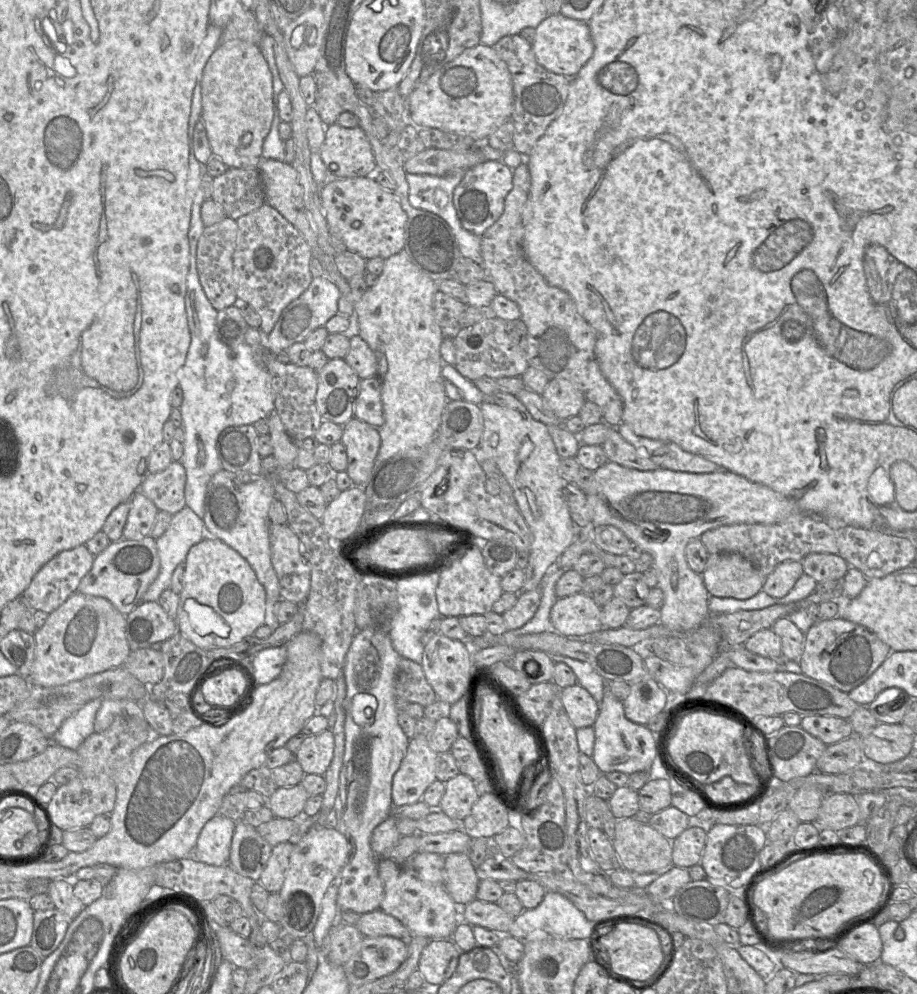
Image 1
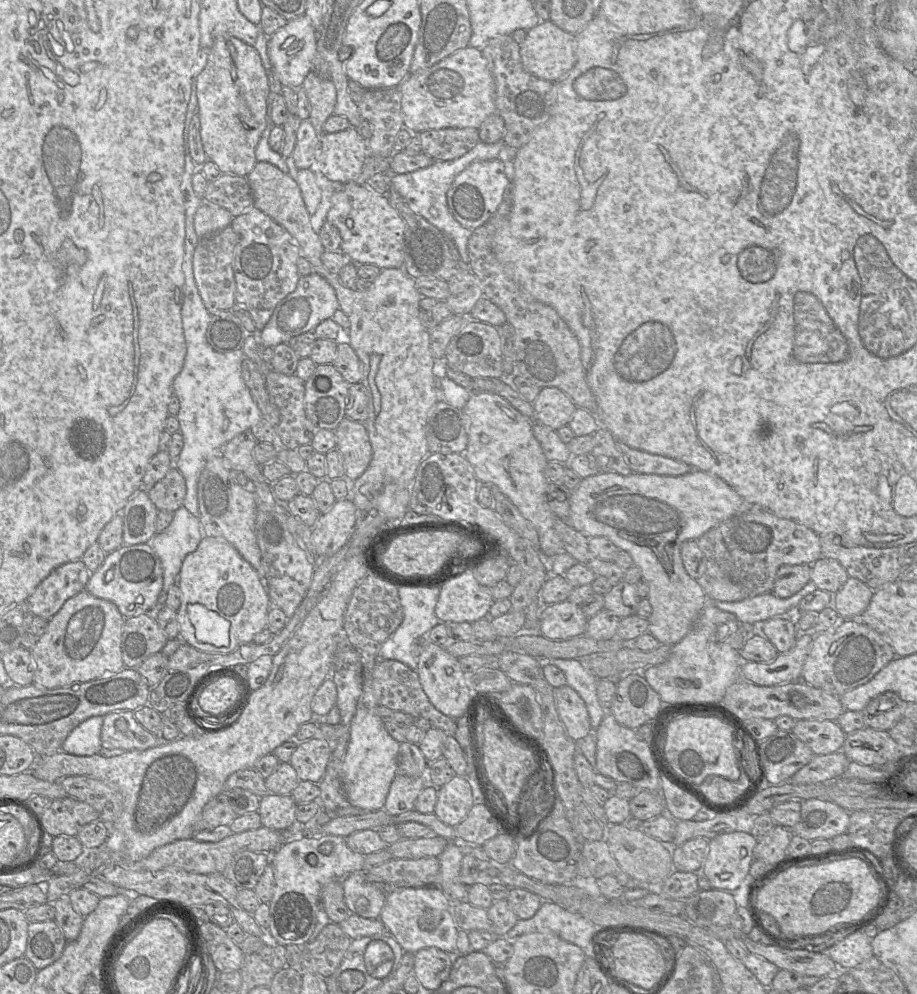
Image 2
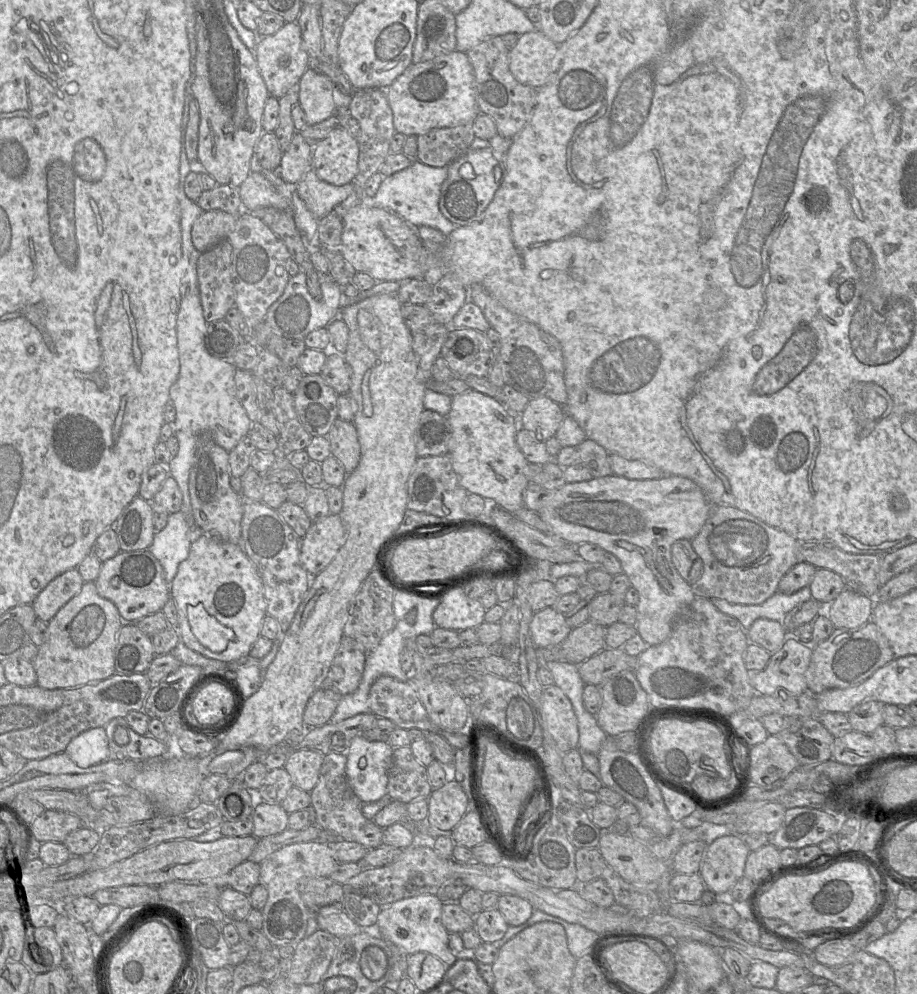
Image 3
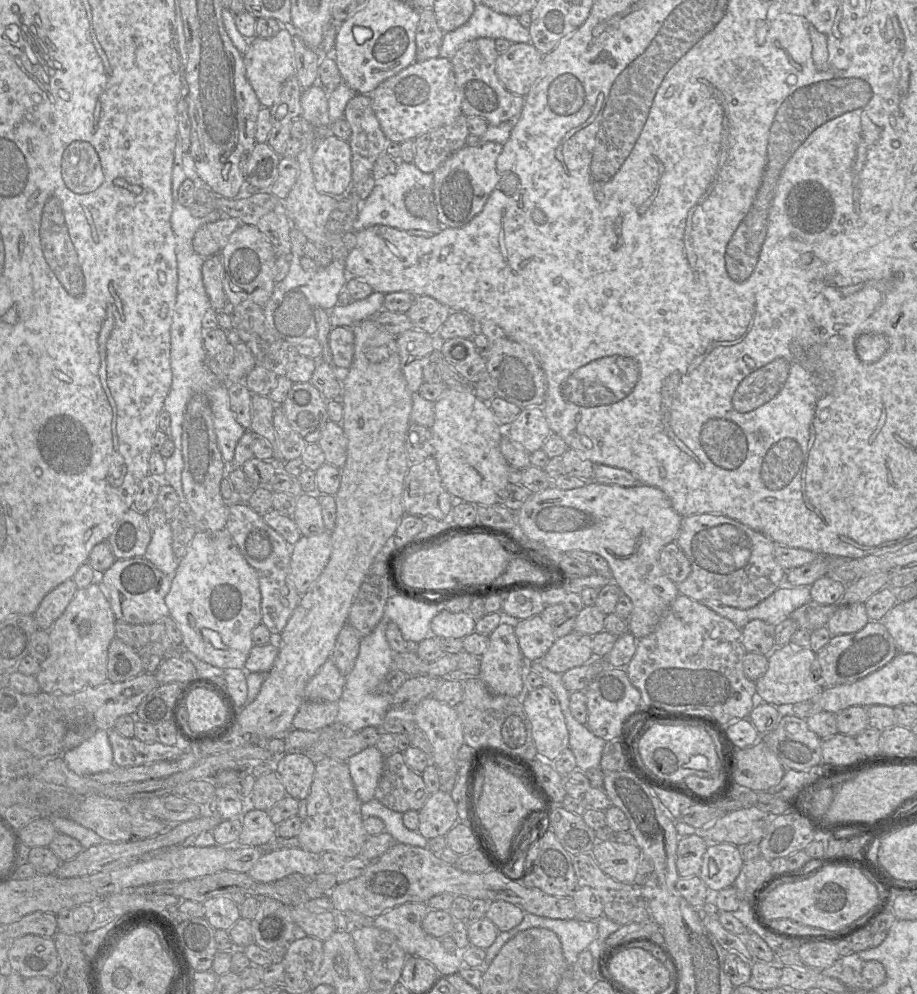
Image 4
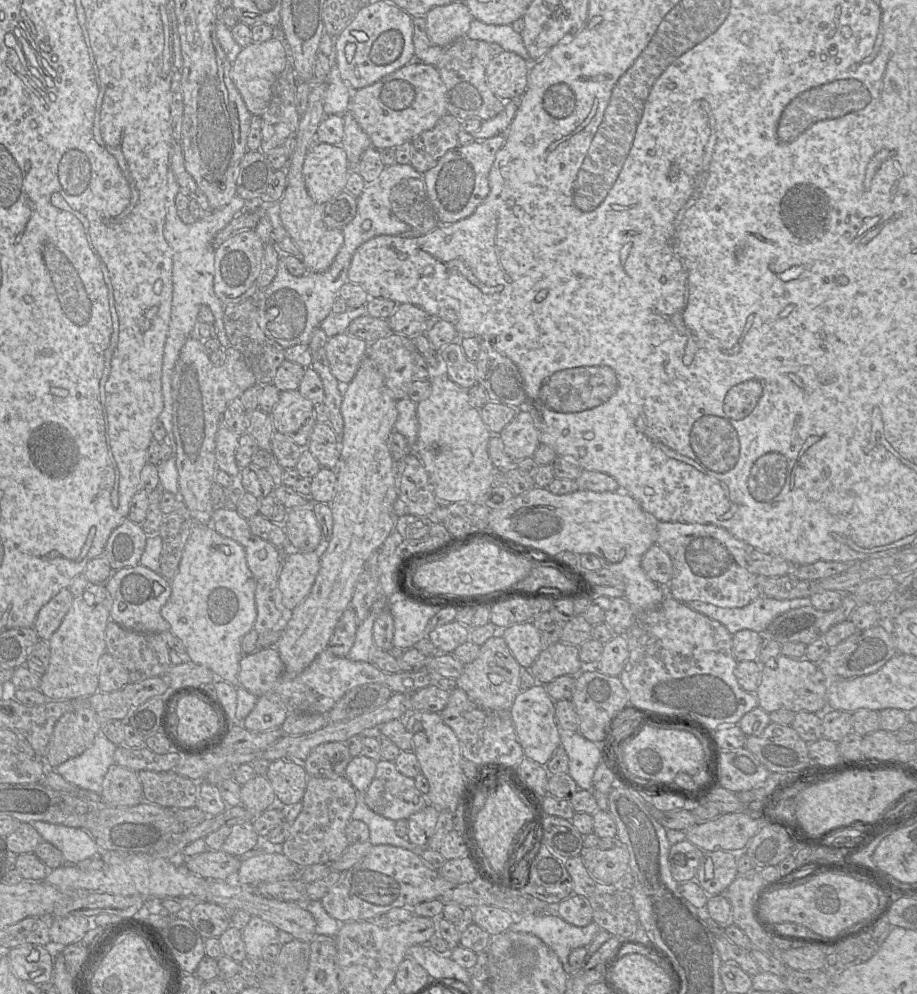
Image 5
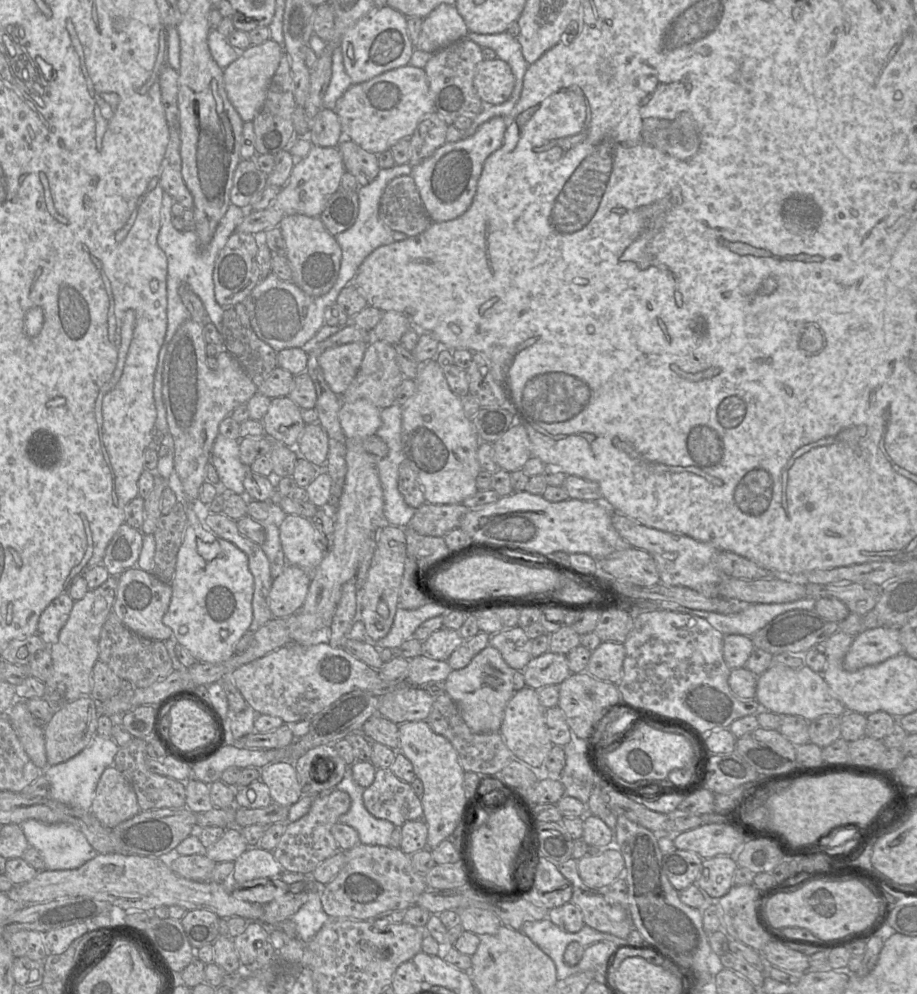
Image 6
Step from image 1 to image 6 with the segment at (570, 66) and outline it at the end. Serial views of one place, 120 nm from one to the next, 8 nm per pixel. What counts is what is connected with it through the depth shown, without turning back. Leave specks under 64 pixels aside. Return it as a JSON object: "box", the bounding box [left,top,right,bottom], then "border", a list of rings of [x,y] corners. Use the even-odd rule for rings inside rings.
{"box":[474,58,515,105],"border":[[[499,58],[480,62],[474,76],[476,92],[486,105],[498,105],[507,101],[515,82],[511,67]]]}

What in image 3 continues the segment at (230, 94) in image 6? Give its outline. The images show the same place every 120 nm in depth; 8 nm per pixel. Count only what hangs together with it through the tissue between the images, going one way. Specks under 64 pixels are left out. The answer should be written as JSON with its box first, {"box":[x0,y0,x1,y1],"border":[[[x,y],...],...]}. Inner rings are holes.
{"box":[254,22,309,99],"border":[[[297,22],[285,23],[275,34],[259,37],[254,55],[270,96],[280,99],[309,68],[309,56],[302,48],[301,29]]]}

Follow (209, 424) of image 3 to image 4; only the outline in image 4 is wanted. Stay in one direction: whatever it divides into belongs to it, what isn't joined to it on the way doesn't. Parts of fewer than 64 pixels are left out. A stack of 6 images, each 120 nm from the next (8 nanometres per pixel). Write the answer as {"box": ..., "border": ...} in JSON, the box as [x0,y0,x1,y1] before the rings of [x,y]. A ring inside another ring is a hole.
{"box":[161,132,247,503],"border":[[[177,132],[172,169],[173,210],[170,222],[176,240],[178,285],[170,329],[170,365],[172,371],[172,383],[163,404],[164,410],[170,415],[171,422],[168,430],[168,437],[173,441],[175,449],[173,454],[165,460],[165,472],[161,480],[163,483],[167,483],[175,489],[179,501],[185,501],[185,503],[187,503],[181,480],[184,466],[181,450],[181,433],[184,413],[190,398],[195,394],[203,394],[207,397],[213,413],[214,431],[217,444],[226,465],[232,463],[236,445],[247,430],[237,422],[235,415],[230,408],[228,386],[222,383],[207,366],[208,355],[204,349],[204,329],[202,327],[202,319],[206,311],[210,308],[210,300],[203,284],[202,275],[202,265],[205,258],[200,256],[193,249],[192,244],[193,237],[201,226],[210,222],[215,222],[223,218],[224,215],[221,212],[214,210],[201,218],[192,216],[189,208],[181,205],[178,200],[178,191],[185,179],[182,138]]]}

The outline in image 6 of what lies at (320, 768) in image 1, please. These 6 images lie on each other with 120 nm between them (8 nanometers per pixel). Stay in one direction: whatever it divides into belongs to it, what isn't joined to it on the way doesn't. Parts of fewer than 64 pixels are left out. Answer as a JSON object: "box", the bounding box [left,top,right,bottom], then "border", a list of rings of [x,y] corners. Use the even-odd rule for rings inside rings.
{"box":[260,761,302,807],"border":[[[293,761],[272,762],[260,768],[260,778],[267,785],[273,803],[290,807],[302,792]]]}

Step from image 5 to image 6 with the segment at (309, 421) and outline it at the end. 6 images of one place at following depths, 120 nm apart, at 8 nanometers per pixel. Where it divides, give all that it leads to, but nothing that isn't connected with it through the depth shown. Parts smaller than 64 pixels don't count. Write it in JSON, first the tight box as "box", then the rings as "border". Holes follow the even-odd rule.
{"box":[261,397,305,447],"border":[[[289,397],[271,399],[267,413],[261,420],[266,436],[275,443],[295,447],[305,427],[301,417],[301,407]]]}

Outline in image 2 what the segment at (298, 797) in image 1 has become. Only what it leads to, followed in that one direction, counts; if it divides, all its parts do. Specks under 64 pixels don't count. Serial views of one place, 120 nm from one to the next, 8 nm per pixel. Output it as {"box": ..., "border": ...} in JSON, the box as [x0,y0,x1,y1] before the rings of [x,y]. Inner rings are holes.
{"box":[258,793,298,831],"border":[[[269,793],[260,798],[258,812],[264,827],[277,831],[288,830],[296,821],[298,804],[293,796]]]}

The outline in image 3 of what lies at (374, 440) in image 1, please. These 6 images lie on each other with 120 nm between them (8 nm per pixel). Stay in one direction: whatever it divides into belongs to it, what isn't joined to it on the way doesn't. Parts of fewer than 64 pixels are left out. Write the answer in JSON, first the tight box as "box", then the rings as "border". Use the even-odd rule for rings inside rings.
{"box":[327,418,360,475],"border":[[[337,418],[327,434],[331,455],[339,460],[347,475],[354,471],[360,461],[360,444],[352,421]]]}

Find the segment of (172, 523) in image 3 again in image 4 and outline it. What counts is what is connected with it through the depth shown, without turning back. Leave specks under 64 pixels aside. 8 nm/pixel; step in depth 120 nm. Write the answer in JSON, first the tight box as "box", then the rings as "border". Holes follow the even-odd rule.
{"box":[143,522,180,575],"border":[[[168,522],[152,532],[151,540],[143,556],[166,575],[174,574],[180,560],[172,550],[172,530]]]}

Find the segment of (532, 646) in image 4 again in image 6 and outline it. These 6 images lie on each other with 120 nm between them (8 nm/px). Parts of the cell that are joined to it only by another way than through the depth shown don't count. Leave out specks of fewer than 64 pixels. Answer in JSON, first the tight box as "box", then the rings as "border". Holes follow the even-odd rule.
{"box":[489,626,532,671],"border":[[[519,626],[491,635],[489,645],[497,649],[505,662],[516,671],[522,671],[532,659],[532,640]]]}

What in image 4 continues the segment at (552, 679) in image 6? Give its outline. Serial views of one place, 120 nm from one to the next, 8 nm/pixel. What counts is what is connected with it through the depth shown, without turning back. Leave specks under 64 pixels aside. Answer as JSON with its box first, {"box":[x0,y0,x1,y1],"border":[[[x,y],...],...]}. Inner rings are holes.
{"box":[540,631,594,674],"border":[[[573,631],[556,639],[547,653],[540,659],[541,664],[555,673],[563,674],[569,669],[590,662],[594,658],[592,637]]]}

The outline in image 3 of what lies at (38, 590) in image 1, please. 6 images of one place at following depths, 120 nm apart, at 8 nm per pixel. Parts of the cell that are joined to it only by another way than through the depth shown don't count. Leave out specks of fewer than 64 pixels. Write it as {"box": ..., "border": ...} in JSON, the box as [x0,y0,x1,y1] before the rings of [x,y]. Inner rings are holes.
{"box":[32,568,83,622],"border":[[[77,568],[55,577],[32,602],[36,617],[49,622],[63,605],[80,592],[83,583]]]}

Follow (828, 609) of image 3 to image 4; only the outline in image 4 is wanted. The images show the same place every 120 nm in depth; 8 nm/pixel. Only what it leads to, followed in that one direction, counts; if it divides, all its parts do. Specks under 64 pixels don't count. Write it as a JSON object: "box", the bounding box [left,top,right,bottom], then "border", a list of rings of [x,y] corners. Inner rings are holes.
{"box":[825,603,869,636],"border":[[[864,603],[839,606],[825,625],[833,636],[857,632],[869,622]]]}

